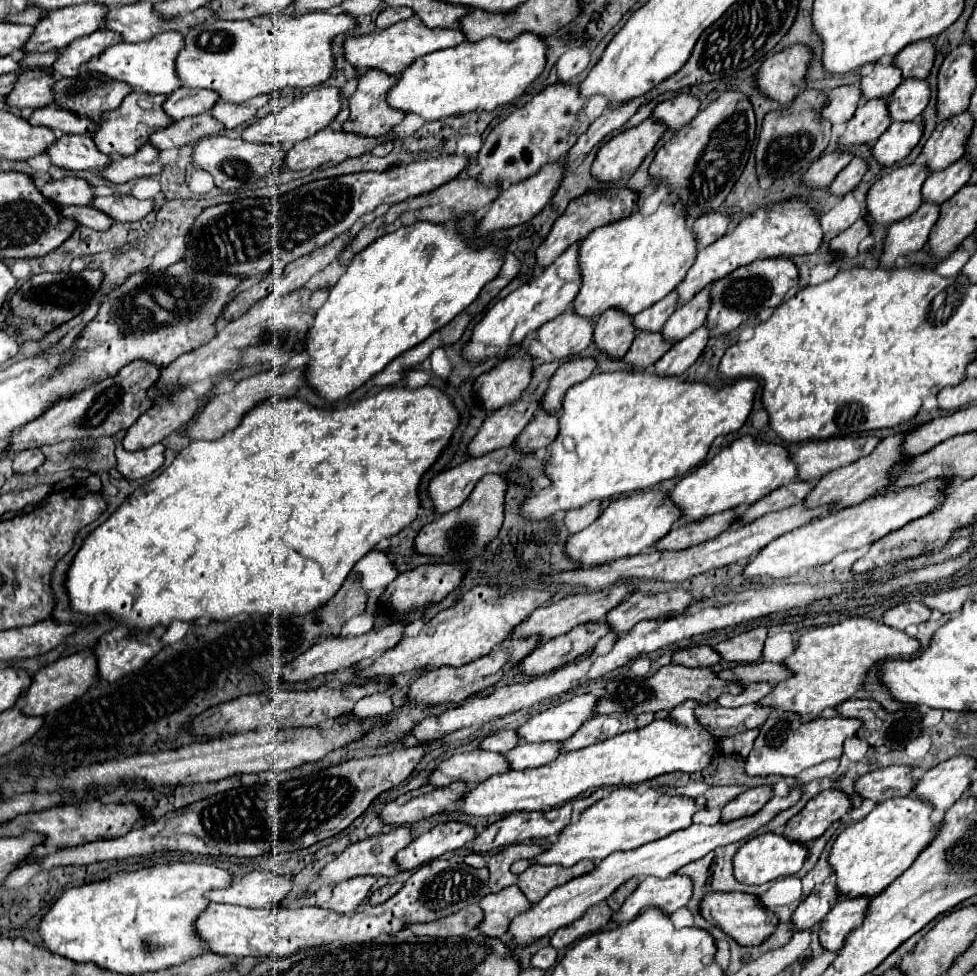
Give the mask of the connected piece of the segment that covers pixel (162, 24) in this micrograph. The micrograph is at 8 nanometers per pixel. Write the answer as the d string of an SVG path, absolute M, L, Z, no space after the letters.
M150 2L146 4L128 4L110 8L104 16L104 30L116 32L126 42L142 42L150 40L152 36L164 32L164 30L188 30L204 20L210 20L214 14L208 8L198 8L194 12L182 14L176 20L162 20L156 16L154 6Z

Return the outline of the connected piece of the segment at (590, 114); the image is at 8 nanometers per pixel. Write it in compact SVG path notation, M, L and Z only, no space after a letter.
M548 84L528 104L514 110L506 120L498 122L486 136L484 146L478 152L478 164L482 172L478 180L484 184L500 182L510 186L518 180L534 176L544 164L556 162L578 140L582 132L608 108L604 96L580 96L578 84Z

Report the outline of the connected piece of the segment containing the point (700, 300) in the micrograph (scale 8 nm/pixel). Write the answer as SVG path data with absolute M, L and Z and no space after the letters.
M706 286L700 294L696 294L692 300L688 300L686 304L682 304L682 306L668 318L668 322L666 322L664 328L662 328L662 334L664 334L668 340L682 340L682 338L686 338L690 332L694 332L696 328L700 328L700 326L706 324L706 314L708 314L708 288L712 288L712 286Z

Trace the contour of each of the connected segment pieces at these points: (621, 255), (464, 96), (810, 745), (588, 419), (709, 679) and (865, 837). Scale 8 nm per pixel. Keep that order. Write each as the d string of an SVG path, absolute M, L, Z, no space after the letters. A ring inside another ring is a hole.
M662 202L650 216L636 212L600 226L580 244L582 288L574 300L574 312L586 318L598 318L608 308L620 308L634 316L670 294L684 280L696 254L696 236L688 226L684 208L674 202Z
M530 32L520 34L514 42L502 42L498 38L484 38L476 44L464 42L414 60L398 74L386 100L390 108L404 114L418 114L426 122L472 110L494 110L518 98L542 74L544 64L546 44Z
M772 712L768 720L760 726L760 736L754 742L752 752L746 758L746 774L748 776L798 776L802 770L816 766L830 758L842 756L842 744L846 738L852 738L860 728L860 720L854 718L816 718L812 722L800 724L796 714L790 712Z
M616 370L592 374L566 392L560 414L560 432L546 452L546 474L552 478L552 484L542 490L532 490L522 506L522 514L526 518L546 518L558 510L566 512L580 508L596 498L606 500L620 496L622 492L648 490L662 480L684 476L688 470L704 462L716 436L736 432L744 426L752 410L756 390L758 380L754 378L740 378L728 386L716 388L704 382L682 380L678 376L656 376L652 370ZM566 436L576 442L572 452L564 448Z
M678 664L662 666L654 676L650 678L622 678L612 680L606 684L606 694L598 698L596 702L596 714L644 714L644 712L660 712L660 710L672 710L680 706L686 700L696 700L700 704L708 704L716 700L720 694L738 694L742 692L742 686L736 682L724 682L708 668L686 668Z
M914 796L892 798L878 804L864 820L846 826L828 856L832 874L836 876L836 892L840 898L874 898L892 880L912 866L916 856L936 836L936 824L930 820L932 806Z

